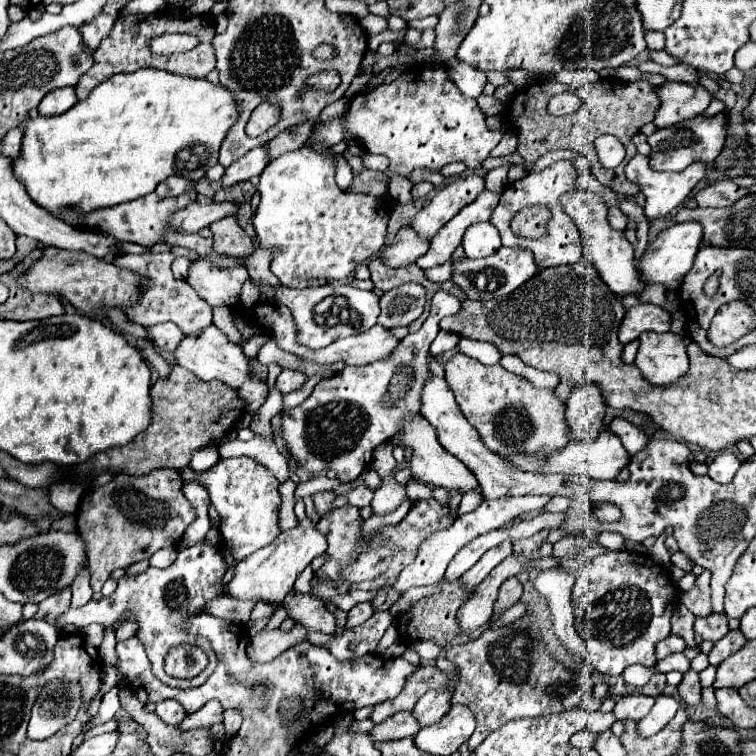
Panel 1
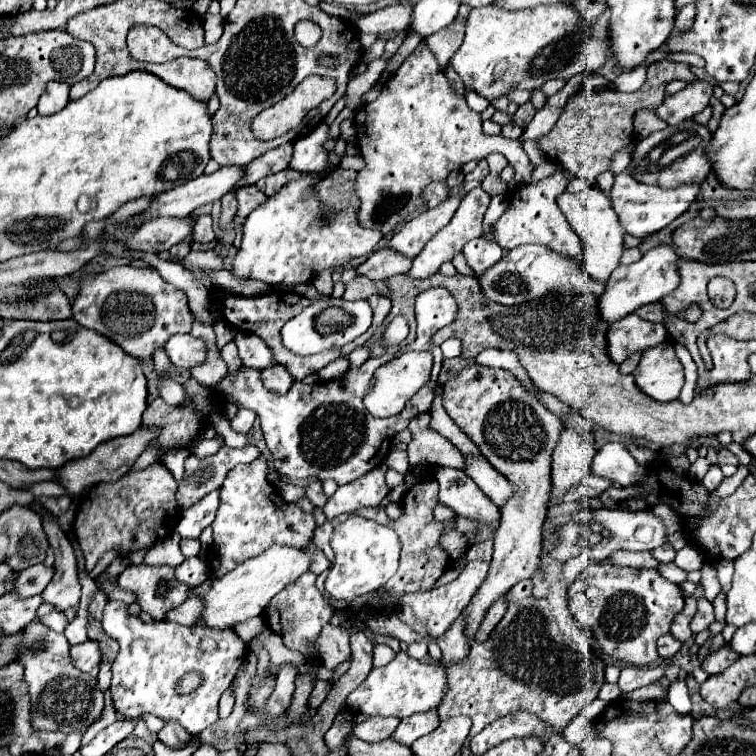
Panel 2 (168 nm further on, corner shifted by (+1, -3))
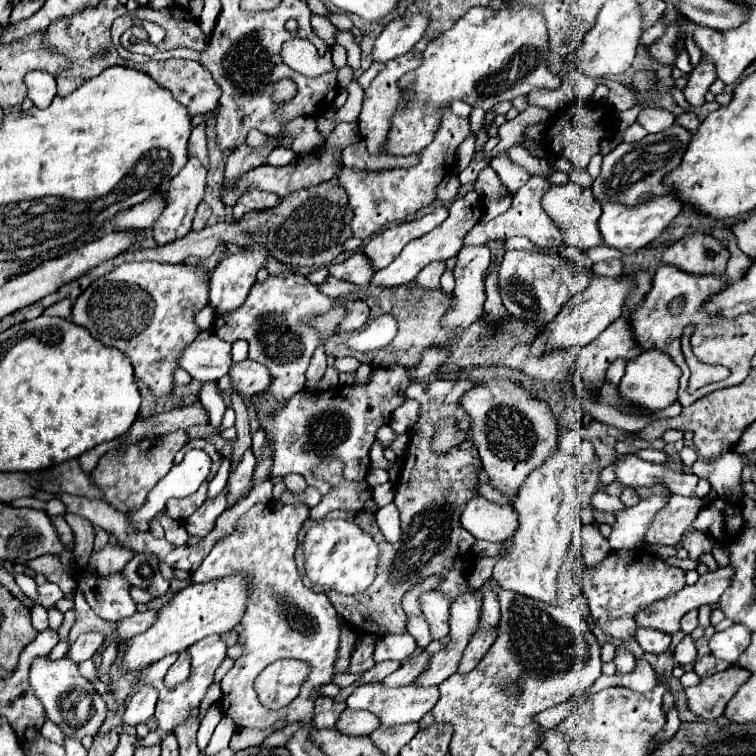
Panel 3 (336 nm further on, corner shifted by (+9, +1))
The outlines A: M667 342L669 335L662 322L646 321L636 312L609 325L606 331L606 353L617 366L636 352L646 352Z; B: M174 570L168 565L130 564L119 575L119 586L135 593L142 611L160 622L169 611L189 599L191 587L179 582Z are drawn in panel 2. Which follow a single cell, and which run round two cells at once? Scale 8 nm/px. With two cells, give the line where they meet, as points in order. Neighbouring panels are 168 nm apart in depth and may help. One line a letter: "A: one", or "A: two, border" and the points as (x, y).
A: one
B: one

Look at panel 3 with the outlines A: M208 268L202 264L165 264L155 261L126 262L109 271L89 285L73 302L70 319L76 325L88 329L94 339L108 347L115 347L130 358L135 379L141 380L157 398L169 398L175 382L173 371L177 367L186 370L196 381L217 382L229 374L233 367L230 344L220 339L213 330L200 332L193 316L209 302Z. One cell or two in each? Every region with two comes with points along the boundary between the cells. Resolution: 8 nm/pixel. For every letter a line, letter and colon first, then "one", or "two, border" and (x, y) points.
A: two, border (201, 332), (178, 353), (176, 361), (178, 366)

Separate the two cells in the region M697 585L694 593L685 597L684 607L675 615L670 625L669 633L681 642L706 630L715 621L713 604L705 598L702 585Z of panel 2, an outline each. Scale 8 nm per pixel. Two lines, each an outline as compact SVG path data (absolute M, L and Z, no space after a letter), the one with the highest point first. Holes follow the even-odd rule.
M697 585L698 587L694 593L692 593L690 597L685 597L684 607L675 615L674 620L672 620L672 625L670 625L669 633L681 642L686 642L693 636L690 622L696 613L697 602L701 600L701 598L705 598L702 585Z
M701 598L697 602L696 613L690 622L691 631L694 635L706 630L715 621L715 613L712 602L706 598Z

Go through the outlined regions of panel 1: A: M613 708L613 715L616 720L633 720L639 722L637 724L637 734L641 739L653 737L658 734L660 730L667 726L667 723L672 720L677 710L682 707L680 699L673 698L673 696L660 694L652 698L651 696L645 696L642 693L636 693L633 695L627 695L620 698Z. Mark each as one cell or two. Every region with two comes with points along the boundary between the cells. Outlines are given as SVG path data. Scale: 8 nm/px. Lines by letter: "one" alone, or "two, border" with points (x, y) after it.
A: two, border (654, 697), (654, 703), (639, 722)

